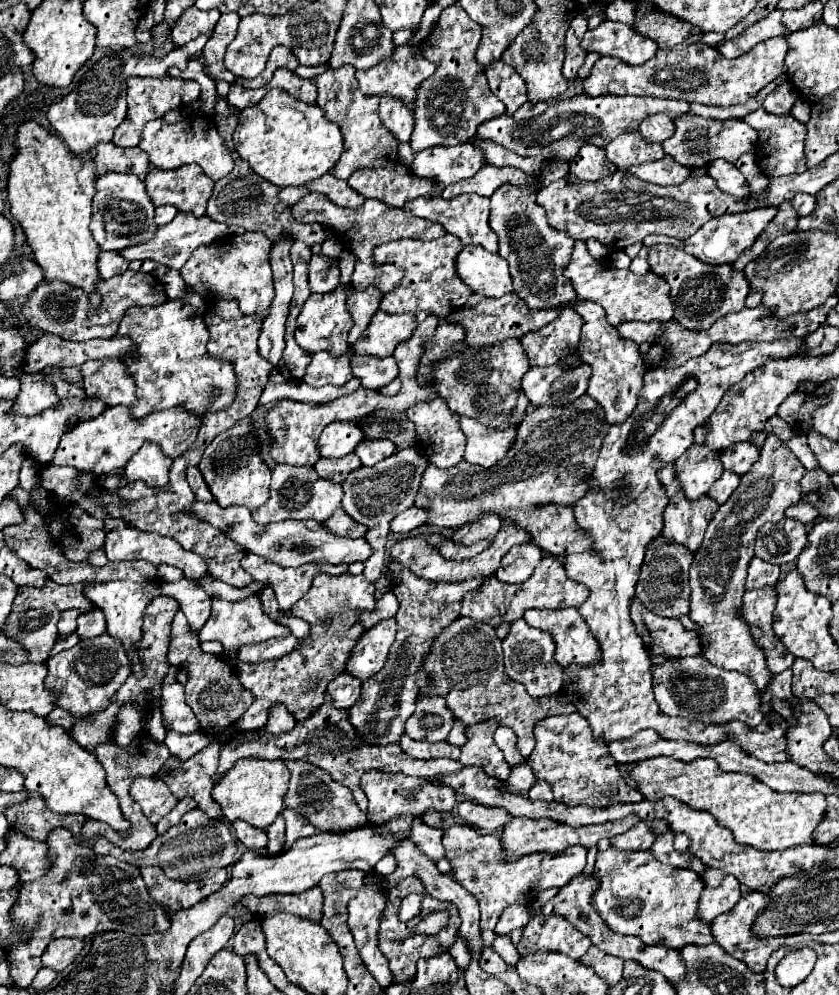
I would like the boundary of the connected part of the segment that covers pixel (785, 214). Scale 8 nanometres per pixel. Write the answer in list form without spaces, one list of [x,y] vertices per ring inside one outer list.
[[[783,203],[777,207],[777,215],[771,219],[771,223],[765,227],[765,231],[759,235],[759,241],[755,241],[755,245],[751,249],[747,249],[747,253],[741,253],[741,257],[733,263],[735,271],[743,271],[745,265],[749,261],[753,261],[755,257],[759,257],[759,253],[763,253],[763,249],[779,235],[783,233],[791,233],[797,227],[797,219],[799,215],[795,213],[795,209],[791,207],[791,203]]]

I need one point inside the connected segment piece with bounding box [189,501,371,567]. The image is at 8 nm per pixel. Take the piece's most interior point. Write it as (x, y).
(290, 543)

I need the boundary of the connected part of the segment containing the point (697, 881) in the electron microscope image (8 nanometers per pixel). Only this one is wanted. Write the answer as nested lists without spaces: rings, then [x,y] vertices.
[[[609,847],[607,851],[597,853],[595,877],[599,879],[599,889],[591,895],[591,905],[597,909],[601,919],[617,933],[635,935],[647,945],[665,945],[671,949],[681,949],[687,943],[699,947],[713,943],[711,925],[697,919],[697,905],[705,883],[695,871],[661,865],[649,851],[623,851]]]

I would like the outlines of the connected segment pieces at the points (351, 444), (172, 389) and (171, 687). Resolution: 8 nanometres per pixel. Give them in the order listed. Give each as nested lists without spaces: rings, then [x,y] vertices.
[[[331,423],[319,437],[321,457],[345,457],[363,441],[363,431],[357,423]]]
[[[167,299],[155,307],[129,307],[115,337],[129,337],[133,341],[131,355],[135,359],[127,361],[127,375],[133,377],[137,395],[137,401],[129,409],[133,419],[177,405],[201,417],[227,409],[235,401],[237,375],[233,363],[207,357],[209,331],[203,317],[187,301]]]
[[[169,669],[163,681],[163,693],[161,693],[163,719],[177,733],[195,733],[199,729],[199,721],[191,711],[191,707],[187,707],[183,685],[175,679],[175,675],[177,669]]]

